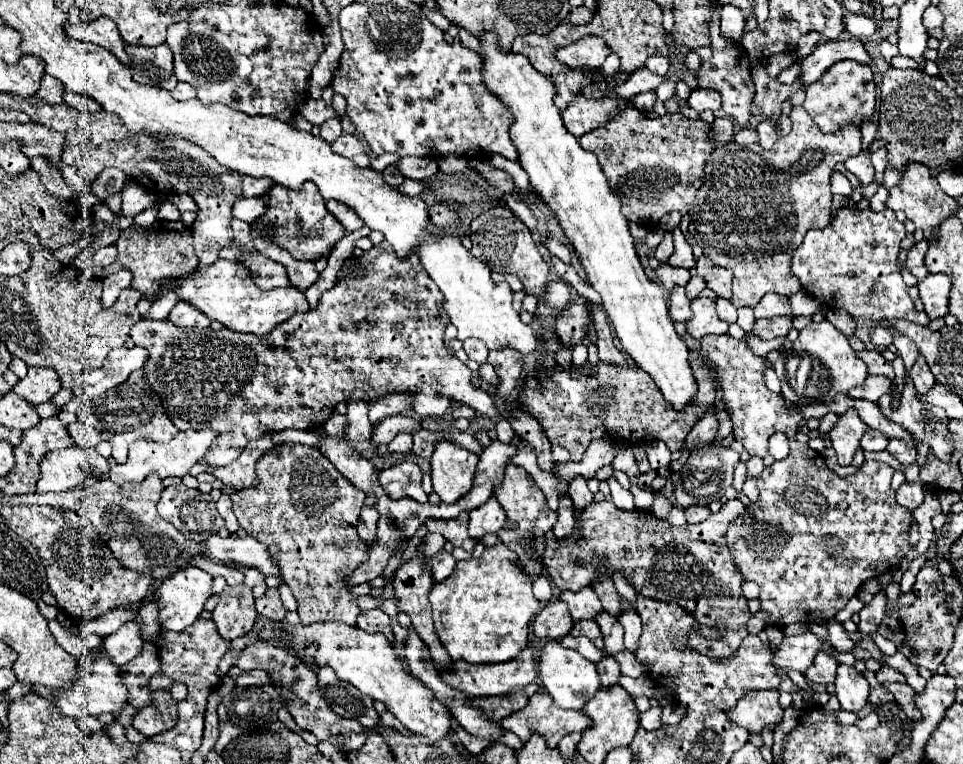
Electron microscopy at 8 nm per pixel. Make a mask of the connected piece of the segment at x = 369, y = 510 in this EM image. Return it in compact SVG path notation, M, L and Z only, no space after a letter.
M363 506L361 516L359 516L357 530L359 530L359 536L361 536L361 540L363 540L365 544L371 544L371 542L375 540L377 520L379 520L379 512L377 512L373 506Z

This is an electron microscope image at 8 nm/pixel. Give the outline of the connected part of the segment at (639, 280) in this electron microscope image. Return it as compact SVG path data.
M483 32L479 36L479 44L481 44L479 56L483 60L483 66L481 66L483 84L493 96L497 96L509 108L509 112L513 116L513 122L509 126L509 134L511 134L511 140L519 152L517 162L529 174L531 188L553 210L553 214L557 216L569 244L579 254L581 266L587 274L587 282L601 294L603 310L609 316L609 320L613 322L617 338L623 344L623 350L629 354L629 358L639 368L643 368L653 378L657 388L663 392L665 400L675 410L683 410L697 394L697 380L695 380L691 364L689 364L689 348L675 332L673 320L669 316L669 306L667 306L667 296L665 296L663 286L653 282L645 274L645 268L641 266L641 260L635 252L633 236L629 232L629 222L621 212L621 200L615 194L611 194L607 178L597 162L597 156L593 152L583 150L579 140L567 132L563 118L561 118L561 112L557 110L557 106L553 102L557 88L553 86L553 82L549 78L545 78L541 72L537 72L533 68L529 58L525 58L523 54L515 54L515 52L503 52L499 46L499 34L497 32Z

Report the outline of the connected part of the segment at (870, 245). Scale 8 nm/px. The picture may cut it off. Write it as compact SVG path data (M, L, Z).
M857 204L839 208L827 228L809 230L805 234L803 244L793 252L791 270L799 278L801 286L821 304L847 310L857 322L855 336L869 346L871 330L877 326L889 328L889 320L903 318L921 322L923 326L929 324L929 316L915 310L897 266L901 250L899 242L905 236L905 226L889 208L885 208L885 212L875 212L871 208L859 210Z

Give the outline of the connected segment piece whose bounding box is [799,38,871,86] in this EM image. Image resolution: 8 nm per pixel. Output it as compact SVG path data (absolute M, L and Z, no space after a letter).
M829 40L815 46L815 50L799 62L799 82L801 86L817 82L827 68L831 68L839 60L855 60L861 64L869 64L871 56L867 54L861 40Z

